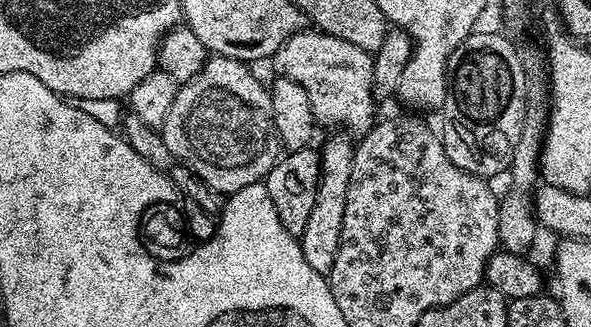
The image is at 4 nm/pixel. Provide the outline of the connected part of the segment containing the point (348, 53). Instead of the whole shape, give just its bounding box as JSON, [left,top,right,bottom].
[271,30,375,138]

